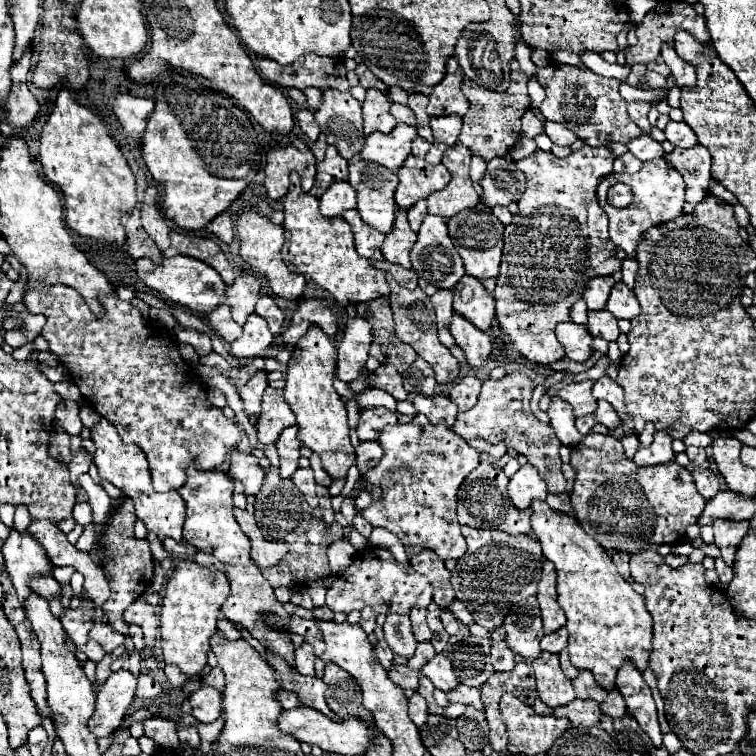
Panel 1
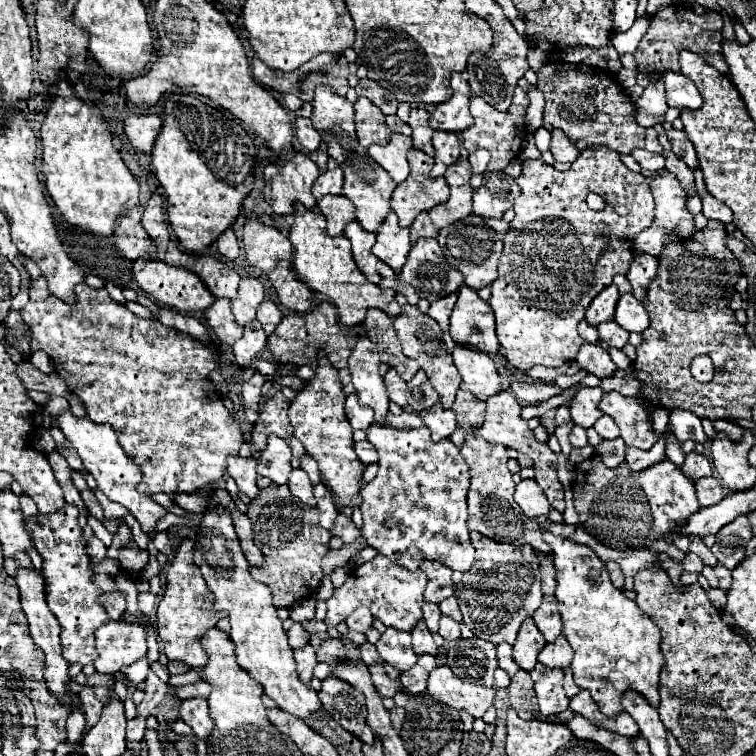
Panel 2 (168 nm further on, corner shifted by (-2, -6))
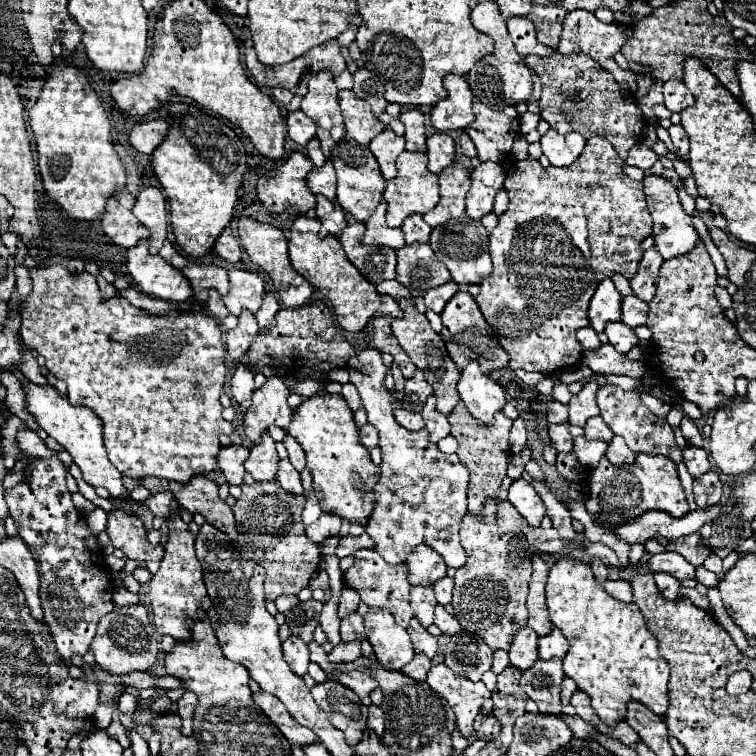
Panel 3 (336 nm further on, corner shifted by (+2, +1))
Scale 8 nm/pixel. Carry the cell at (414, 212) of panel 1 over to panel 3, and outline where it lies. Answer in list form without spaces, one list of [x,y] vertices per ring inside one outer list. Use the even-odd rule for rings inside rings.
[[[414,213],[414,215],[410,215],[410,217],[404,221],[402,231],[404,231],[404,235],[406,235],[406,243],[408,243],[408,245],[414,243],[414,241],[428,243],[432,227],[422,219],[422,215]]]

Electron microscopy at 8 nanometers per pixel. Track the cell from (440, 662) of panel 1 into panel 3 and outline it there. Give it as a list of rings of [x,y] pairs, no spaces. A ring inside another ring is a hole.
[[[444,663],[434,665],[428,673],[428,685],[442,695],[450,707],[456,713],[458,729],[464,737],[472,735],[472,723],[476,715],[480,713],[482,703],[492,695],[482,681],[470,681],[452,669],[448,669]]]

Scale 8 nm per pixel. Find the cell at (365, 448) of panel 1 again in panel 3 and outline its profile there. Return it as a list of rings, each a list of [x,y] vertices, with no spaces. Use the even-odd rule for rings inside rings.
[[[364,425],[362,429],[360,429],[360,443],[370,451],[370,449],[374,449],[374,447],[378,447],[378,433],[376,433],[376,429],[372,427],[372,425]]]

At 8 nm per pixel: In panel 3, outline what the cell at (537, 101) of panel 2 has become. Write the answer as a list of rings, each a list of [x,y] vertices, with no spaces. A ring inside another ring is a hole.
[[[526,111],[522,117],[520,117],[520,129],[522,129],[522,133],[530,133],[532,129],[536,129],[538,127],[538,121],[540,121],[540,117],[536,115],[536,113],[530,113],[530,111]]]

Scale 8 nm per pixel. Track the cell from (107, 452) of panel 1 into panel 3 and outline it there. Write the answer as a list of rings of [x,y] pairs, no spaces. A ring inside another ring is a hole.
[[[22,381],[22,387],[26,391],[26,409],[36,417],[40,427],[54,437],[74,459],[74,463],[82,469],[82,475],[86,483],[92,487],[104,487],[108,489],[110,497],[114,499],[126,499],[128,489],[122,483],[122,473],[108,461],[104,437],[102,437],[102,421],[90,413],[86,407],[74,407],[66,397],[60,397],[58,391],[52,385],[34,385],[30,381]]]

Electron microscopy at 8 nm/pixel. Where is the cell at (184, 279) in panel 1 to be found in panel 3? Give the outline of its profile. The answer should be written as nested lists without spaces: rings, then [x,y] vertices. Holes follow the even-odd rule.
[[[146,243],[128,249],[126,265],[134,283],[150,297],[180,303],[188,301],[194,293],[190,281],[182,275],[182,271],[174,269],[160,255],[150,255]]]

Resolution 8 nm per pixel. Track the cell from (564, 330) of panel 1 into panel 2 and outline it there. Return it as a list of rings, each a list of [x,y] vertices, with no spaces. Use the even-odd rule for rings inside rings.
[[[584,344],[578,352],[576,362],[582,370],[598,378],[608,378],[608,376],[614,376],[616,372],[616,364],[612,362],[610,354],[600,344]]]

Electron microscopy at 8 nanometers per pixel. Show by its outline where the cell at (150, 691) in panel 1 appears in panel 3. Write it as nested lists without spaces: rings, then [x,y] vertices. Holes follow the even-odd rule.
[[[122,693],[122,697],[120,697],[120,711],[122,713],[126,713],[126,715],[132,715],[134,711],[136,711],[136,697],[132,695],[132,693]]]

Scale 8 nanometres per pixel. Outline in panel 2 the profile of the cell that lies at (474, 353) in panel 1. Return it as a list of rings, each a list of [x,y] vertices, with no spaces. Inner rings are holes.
[[[456,346],[452,358],[462,376],[462,390],[472,392],[472,396],[482,402],[502,392],[500,376],[492,358],[486,356],[486,352],[474,352],[472,348]]]

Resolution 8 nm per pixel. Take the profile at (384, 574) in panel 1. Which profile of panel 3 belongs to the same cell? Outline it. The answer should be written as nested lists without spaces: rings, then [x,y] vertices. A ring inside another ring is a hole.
[[[360,549],[354,554],[355,563],[344,573],[343,583],[344,587],[348,589],[354,589],[360,593],[362,601],[370,607],[382,607],[382,609],[388,609],[396,623],[402,625],[402,627],[408,627],[410,619],[414,617],[412,613],[412,607],[410,607],[410,581],[408,581],[408,573],[406,573],[406,563],[400,563],[400,565],[388,565],[382,555],[374,549]],[[365,554],[369,554],[367,556]],[[362,560],[368,561],[368,567],[364,567]]]

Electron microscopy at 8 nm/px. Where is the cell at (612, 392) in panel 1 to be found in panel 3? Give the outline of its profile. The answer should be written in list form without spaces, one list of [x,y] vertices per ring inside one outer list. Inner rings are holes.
[[[604,385],[598,389],[596,393],[596,401],[600,407],[600,415],[602,419],[608,423],[608,427],[614,431],[614,435],[624,437],[626,445],[634,451],[634,453],[648,453],[648,455],[666,455],[670,457],[674,463],[682,461],[682,451],[676,445],[674,439],[674,431],[672,427],[658,419],[652,411],[648,411],[640,399],[640,395],[636,391],[624,391],[620,387],[614,385]]]

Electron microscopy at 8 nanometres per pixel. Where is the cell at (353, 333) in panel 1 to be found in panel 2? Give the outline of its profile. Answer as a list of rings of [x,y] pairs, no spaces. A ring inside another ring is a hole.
[[[360,338],[350,354],[348,368],[360,404],[374,410],[374,422],[368,426],[366,434],[380,454],[376,478],[362,488],[362,536],[374,550],[406,570],[416,570],[422,560],[438,560],[450,570],[466,572],[474,562],[474,546],[466,528],[468,466],[450,440],[432,442],[426,426],[416,428],[416,432],[392,430],[386,426],[390,398],[384,388],[384,378],[378,374],[378,366],[380,358],[376,346],[370,338]]]

